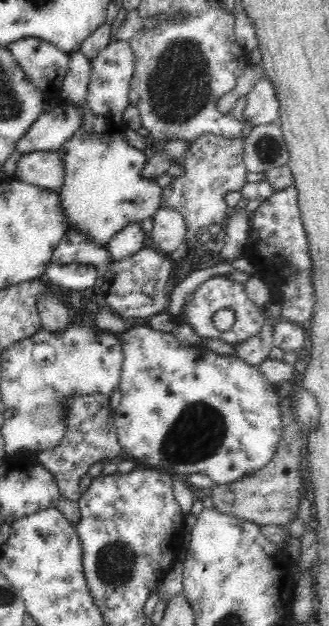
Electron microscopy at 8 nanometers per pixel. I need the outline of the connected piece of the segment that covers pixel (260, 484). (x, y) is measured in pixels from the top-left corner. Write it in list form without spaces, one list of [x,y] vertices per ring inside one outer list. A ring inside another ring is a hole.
[[[288,399],[281,401],[283,434],[276,453],[262,469],[241,480],[229,484],[215,485],[212,491],[214,507],[223,514],[234,516],[258,525],[278,525],[288,528],[298,516],[298,507],[304,499],[305,472],[300,471],[302,461],[302,437],[304,429],[291,410]]]

